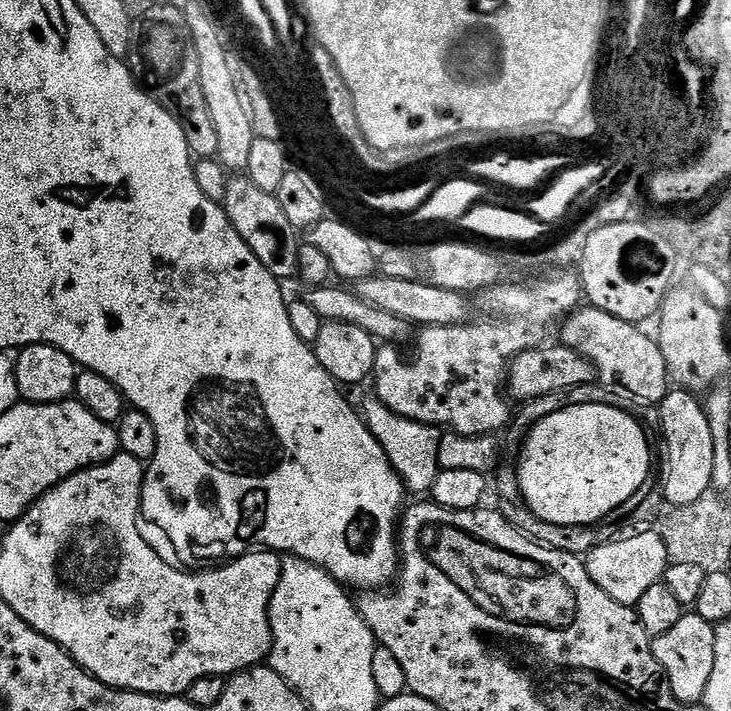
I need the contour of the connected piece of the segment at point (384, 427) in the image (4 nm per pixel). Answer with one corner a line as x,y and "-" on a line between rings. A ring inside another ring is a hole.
372,398
365,408
362,408
362,419
374,434
374,438
382,446
386,458
400,475
409,493
431,493
434,478
442,470
439,464
439,444
442,437
441,429
422,422
414,422
410,418
402,418
394,414
394,410
387,408
380,400

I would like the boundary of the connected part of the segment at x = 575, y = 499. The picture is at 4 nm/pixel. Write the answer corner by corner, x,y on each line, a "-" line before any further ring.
615,403
576,405
568,409
558,410
557,413
550,414
549,417
542,418
536,424
527,429
528,437
524,440
524,449
520,452
520,462
516,469
517,482
519,484
520,495
523,503
527,505
539,520
546,523
556,523
558,526
596,526
611,517
627,499
634,497
642,492
643,484
647,482
648,475
652,472
652,448
648,445
648,436
644,433
644,428
628,412
623,412
620,408
615,408

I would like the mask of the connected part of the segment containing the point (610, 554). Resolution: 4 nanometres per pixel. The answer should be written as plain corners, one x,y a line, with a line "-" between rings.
640,530
636,533
637,536
624,536
621,540
605,539
602,546
590,550
586,557
590,578
598,582
598,586
606,590
614,602
629,606
635,606
650,586
663,581
664,571
670,563
666,542
659,531

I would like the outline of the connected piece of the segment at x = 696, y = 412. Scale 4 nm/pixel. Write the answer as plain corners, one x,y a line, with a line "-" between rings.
674,388
664,396
658,405
658,411
660,411
660,424
664,427
664,488
662,488
662,495
663,499
667,501
669,505
670,503
677,504
675,507
680,510
683,510
688,504
698,502
698,500
702,498
704,492
712,488
711,475
713,473
714,463
713,435
710,432
710,422
707,420
707,416
704,413
704,405
699,399
696,400
695,396
697,396
695,393
692,393
687,389

